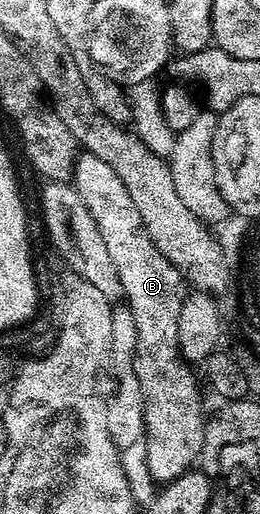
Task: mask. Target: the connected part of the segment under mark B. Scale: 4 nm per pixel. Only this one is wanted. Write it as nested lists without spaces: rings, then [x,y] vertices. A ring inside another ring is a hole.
[[[80,152],[75,158],[73,184],[81,203],[89,207],[89,215],[93,215],[97,231],[101,231],[101,239],[105,239],[122,296],[127,296],[125,304],[137,329],[131,358],[137,383],[141,383],[149,475],[155,483],[174,481],[200,460],[205,426],[199,385],[191,370],[194,368],[180,357],[177,343],[177,319],[185,296],[184,274],[157,251],[141,223],[137,207],[133,207],[133,199],[129,199],[129,191],[125,191],[125,183],[121,183],[117,171],[113,171],[105,159]]]

